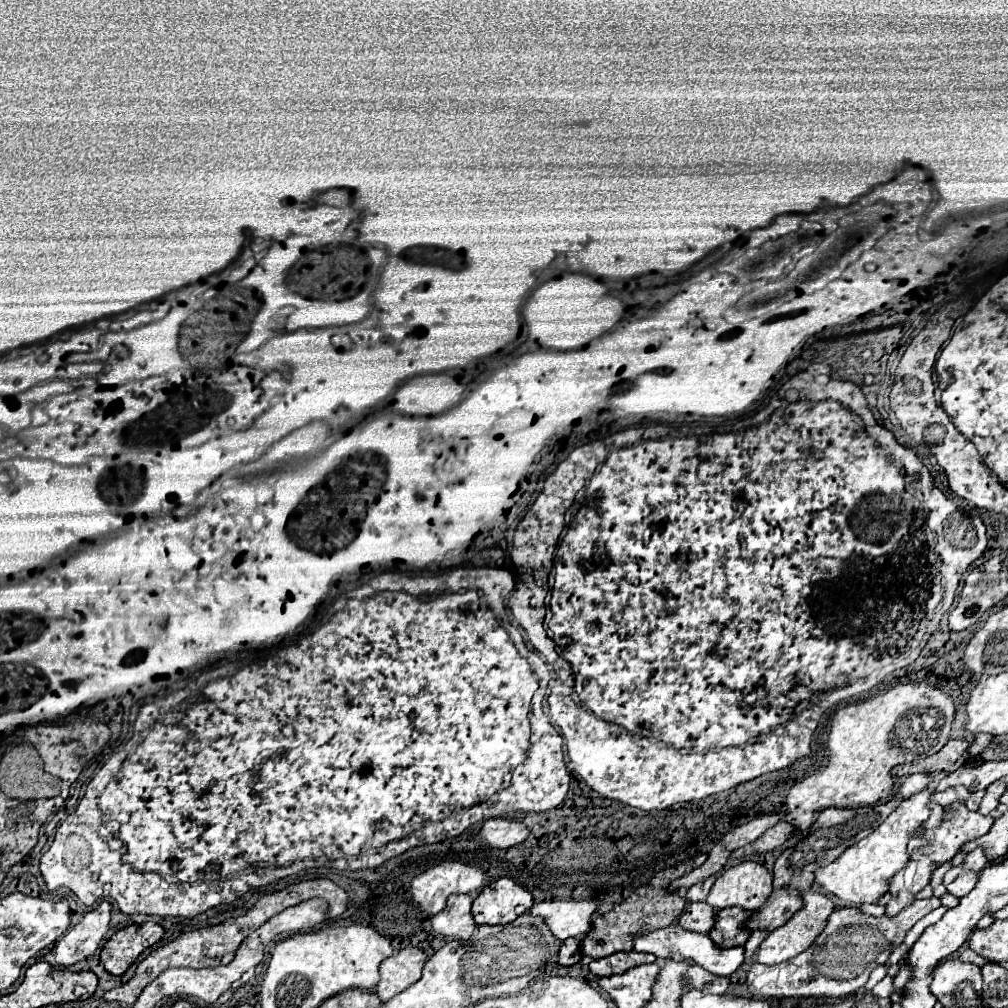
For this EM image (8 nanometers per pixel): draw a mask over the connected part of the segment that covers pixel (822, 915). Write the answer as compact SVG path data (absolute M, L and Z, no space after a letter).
M804 890L800 896L802 896L804 906L784 926L780 926L774 932L770 932L766 936L766 940L760 944L758 954L756 954L756 960L760 964L778 964L778 962L794 958L796 954L804 952L816 940L816 936L824 930L828 916L834 912L832 898L826 896L826 894L820 894L820 892L812 892L812 890Z

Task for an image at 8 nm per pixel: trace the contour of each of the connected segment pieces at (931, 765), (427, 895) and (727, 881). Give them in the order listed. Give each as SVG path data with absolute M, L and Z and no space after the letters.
M948 740L948 744L940 752L936 752L934 756L930 756L926 760L910 762L904 768L902 766L892 768L892 776L896 780L900 780L900 776L908 776L914 772L952 772L952 770L958 770L968 758L966 748L968 748L966 740Z
M442 862L410 882L410 896L428 916L438 914L446 906L450 894L468 894L484 886L484 874L480 868L464 862Z
M740 862L716 876L716 882L706 898L714 910L740 906L758 910L772 892L772 874L758 862Z

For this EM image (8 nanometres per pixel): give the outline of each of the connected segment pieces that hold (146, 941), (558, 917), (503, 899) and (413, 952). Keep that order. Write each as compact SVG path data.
M156 922L134 924L118 930L102 948L100 960L110 974L124 974L128 966L164 934L164 928Z
M558 900L556 904L534 904L530 914L544 918L556 940L570 936L584 936L590 930L596 902L586 900Z
M500 878L484 886L480 896L472 904L472 916L476 924L510 924L520 914L530 910L532 894L510 878Z
M408 946L390 958L386 958L380 964L380 982L376 986L376 994L382 1002L394 998L402 990L406 990L410 984L420 980L422 966L428 960L428 956L414 946Z

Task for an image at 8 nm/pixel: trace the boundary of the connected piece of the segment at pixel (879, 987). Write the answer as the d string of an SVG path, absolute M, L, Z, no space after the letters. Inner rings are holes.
M884 976L874 988L872 988L872 996L876 998L876 1000L880 1000L880 998L888 998L892 994L892 976Z

